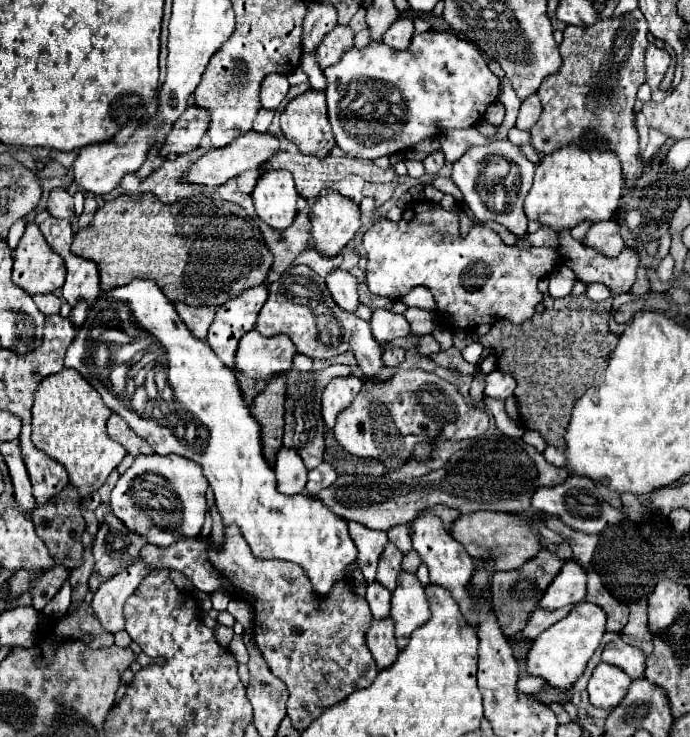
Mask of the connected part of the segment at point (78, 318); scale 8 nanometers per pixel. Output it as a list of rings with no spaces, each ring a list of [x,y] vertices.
[[[81,301],[77,307],[71,307],[71,319],[73,319],[73,323],[75,323],[77,327],[85,321],[87,309],[89,309],[89,303],[87,303],[87,301]]]

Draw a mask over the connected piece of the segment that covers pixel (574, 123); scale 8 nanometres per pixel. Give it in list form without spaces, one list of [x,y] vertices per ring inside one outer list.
[[[639,9],[601,19],[591,27],[567,25],[563,43],[559,45],[563,65],[553,77],[547,77],[537,91],[543,113],[531,129],[531,145],[539,153],[551,153],[567,143],[575,143],[583,149],[611,149],[619,155],[627,187],[631,189],[643,169],[639,161],[639,137],[633,125],[633,105],[639,85],[645,83],[643,59],[647,45],[647,25]]]

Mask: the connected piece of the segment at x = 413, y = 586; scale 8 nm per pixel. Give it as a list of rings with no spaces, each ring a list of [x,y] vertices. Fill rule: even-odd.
[[[401,569],[391,599],[391,617],[395,621],[395,637],[399,649],[403,649],[409,643],[411,633],[431,617],[423,585],[415,573],[405,573]]]

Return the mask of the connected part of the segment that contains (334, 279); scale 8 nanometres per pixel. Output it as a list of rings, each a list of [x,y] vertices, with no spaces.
[[[331,269],[329,275],[325,277],[325,281],[327,281],[327,287],[329,287],[335,303],[341,309],[353,313],[355,307],[359,305],[359,301],[357,301],[357,283],[359,283],[357,277],[351,275],[349,271],[343,271],[343,269]]]

